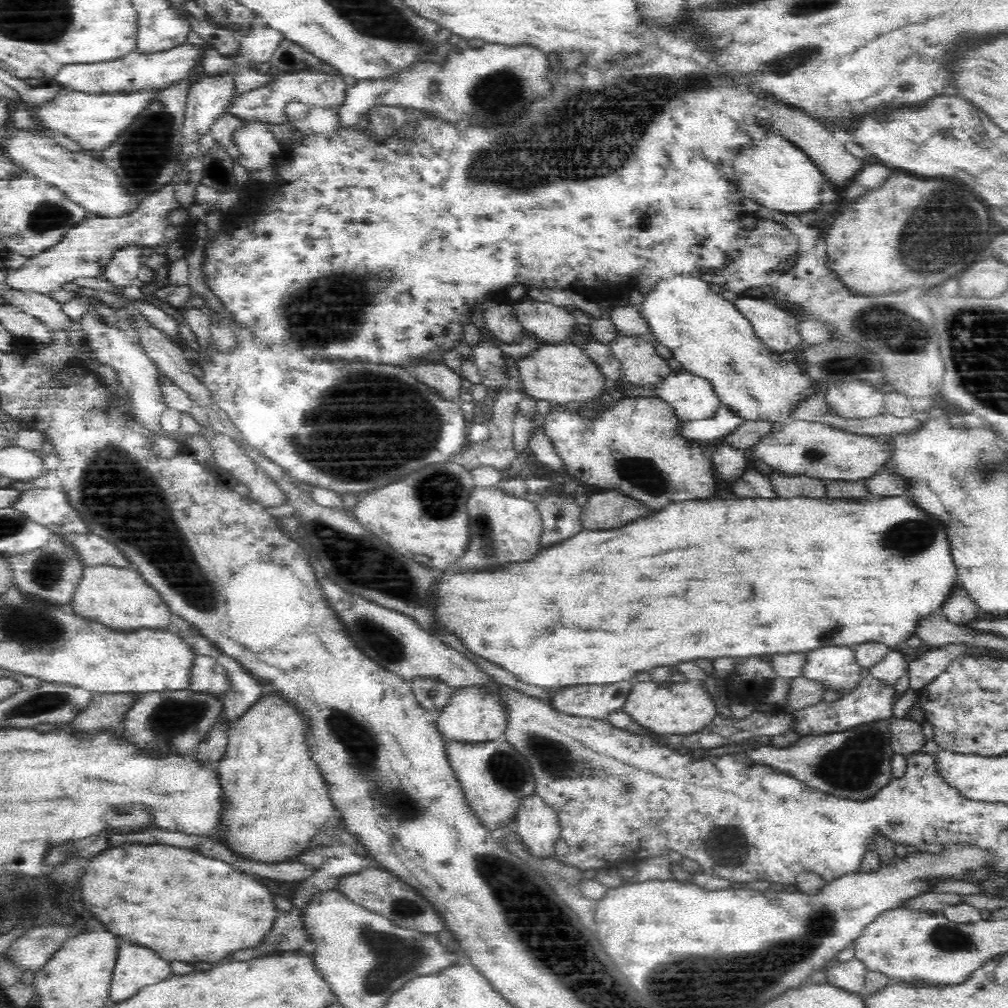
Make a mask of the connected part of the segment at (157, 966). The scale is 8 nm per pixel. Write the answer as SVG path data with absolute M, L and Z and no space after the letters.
M119 943L109 988L110 1004L134 996L139 988L171 976L170 965L142 945Z

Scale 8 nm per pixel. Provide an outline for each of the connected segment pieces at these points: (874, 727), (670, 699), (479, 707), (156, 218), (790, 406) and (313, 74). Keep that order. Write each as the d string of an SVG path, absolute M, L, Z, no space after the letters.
M891 717L876 718L842 732L800 737L790 748L762 746L747 755L751 760L770 765L814 789L861 803L874 799L893 779L891 766L895 752L891 742Z
M688 680L683 683L671 683L671 686L659 686L655 682L633 682L622 711L654 737L666 736L694 736L723 710L718 703L712 701L708 692L697 680Z
M468 687L455 692L450 702L440 710L436 723L444 742L470 744L498 742L503 740L506 711L494 693L480 687Z
M170 185L137 204L124 216L102 217L87 213L78 224L74 224L62 234L60 242L30 257L20 270L7 271L6 281L12 288L48 293L59 290L64 283L75 278L98 277L105 271L118 246L128 243L143 244L147 250L152 251L155 246L164 244L166 240L163 239L162 229L167 224L165 215L174 208L176 208L175 192Z
M672 277L663 280L646 294L644 302L639 306L639 313L650 325L652 340L669 348L683 370L706 379L721 407L726 407L742 421L780 425L788 422L808 400L820 398L820 380L806 374L795 360L782 360L780 353L764 344L753 324L738 307L724 300L720 294L713 293L710 284L700 277Z
M308 69L285 73L269 85L258 86L246 92L236 92L226 104L224 113L237 116L242 121L260 120L262 123L284 124L287 122L284 104L290 100L300 101L310 106L341 106L346 92L342 75L330 74L322 70Z

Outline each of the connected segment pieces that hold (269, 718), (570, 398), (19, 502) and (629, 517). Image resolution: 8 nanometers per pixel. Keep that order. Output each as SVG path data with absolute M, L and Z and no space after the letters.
M276 694L261 698L241 719L227 729L226 750L216 764L216 774L222 790L218 836L220 842L232 854L246 858L250 862L268 865L296 861L300 854L314 846L315 838L324 830L330 818L339 820L338 811L330 806L330 798L320 778L320 772L316 770L314 761L306 753L304 734L304 721L300 719L300 715Z
M546 345L529 357L517 362L525 385L526 396L534 399L549 401L552 405L578 407L599 402L606 396L606 377L601 368L588 356L588 353L574 345Z
M18 486L16 498L12 500L14 510L21 512L34 522L50 529L54 535L86 534L88 527L74 508L68 505L66 495L59 487Z
M602 490L589 496L581 508L581 525L588 530L618 528L644 516L648 510L637 500L618 491Z

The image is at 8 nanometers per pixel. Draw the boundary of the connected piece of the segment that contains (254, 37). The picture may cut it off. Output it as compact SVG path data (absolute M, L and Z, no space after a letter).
M254 26L246 32L246 38L241 42L242 60L238 64L247 65L246 62L269 62L274 51L280 46L280 43L286 39L285 34L270 26Z

